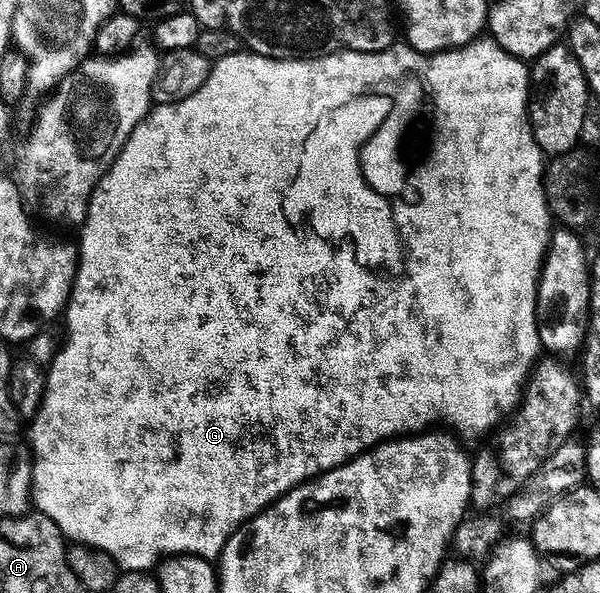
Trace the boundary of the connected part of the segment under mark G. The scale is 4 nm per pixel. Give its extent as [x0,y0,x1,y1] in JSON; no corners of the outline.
[28,38,552,572]

